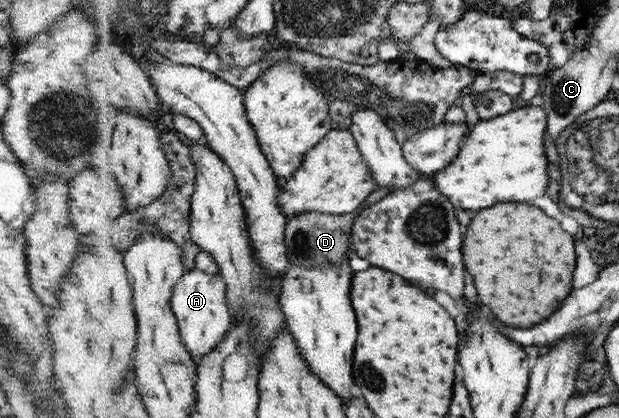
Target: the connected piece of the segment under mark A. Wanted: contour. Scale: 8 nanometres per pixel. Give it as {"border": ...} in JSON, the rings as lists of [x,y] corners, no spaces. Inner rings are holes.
{"border":[[[200,269],[188,271],[176,287],[173,307],[179,316],[184,343],[197,361],[210,355],[220,343],[224,343],[235,323],[228,301],[228,285],[221,274],[211,275]]]}

